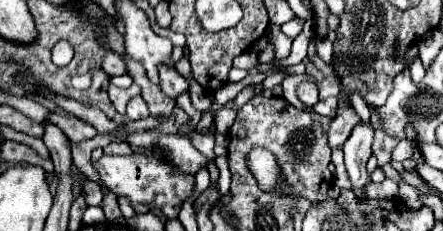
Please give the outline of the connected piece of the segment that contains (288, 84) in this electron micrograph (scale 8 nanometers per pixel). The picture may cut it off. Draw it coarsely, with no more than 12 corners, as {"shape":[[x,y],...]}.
{"shape":[[297,77],[285,79],[283,98],[291,105],[306,111],[304,105],[297,97]]}

